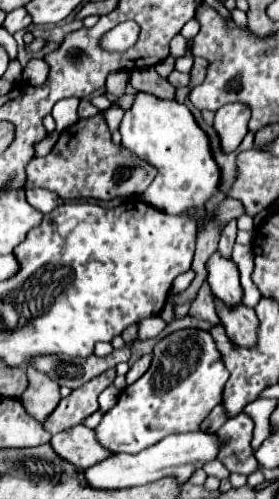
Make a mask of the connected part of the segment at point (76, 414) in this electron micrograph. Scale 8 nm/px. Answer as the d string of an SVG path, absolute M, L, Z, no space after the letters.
M108 370L92 378L84 386L72 390L66 398L60 400L56 410L48 416L48 420L44 422L44 428L50 434L56 434L56 432L64 432L72 426L82 424L88 416L92 416L98 410L98 394L106 386L110 386L114 378L116 378L116 370Z

